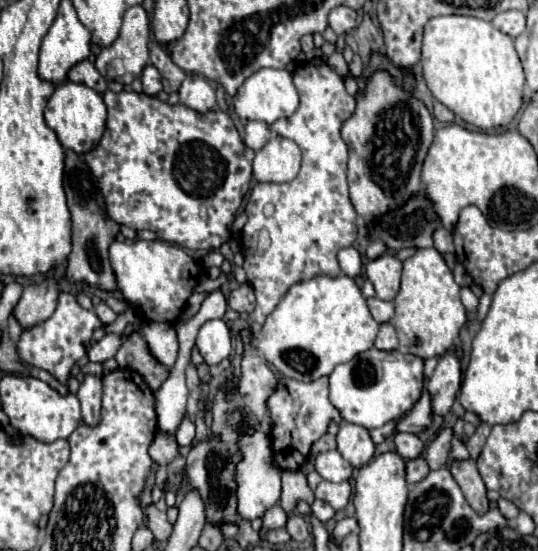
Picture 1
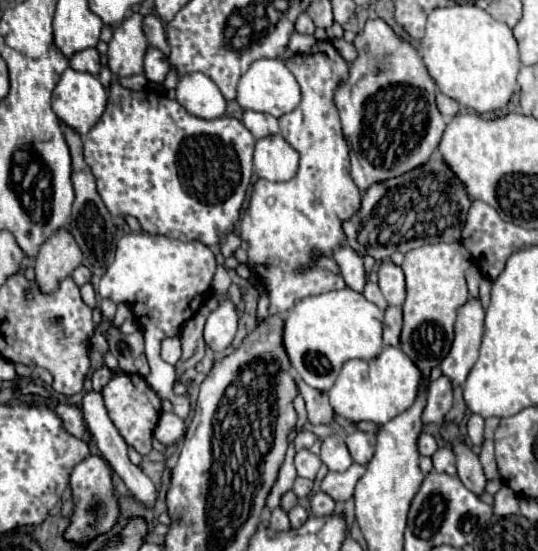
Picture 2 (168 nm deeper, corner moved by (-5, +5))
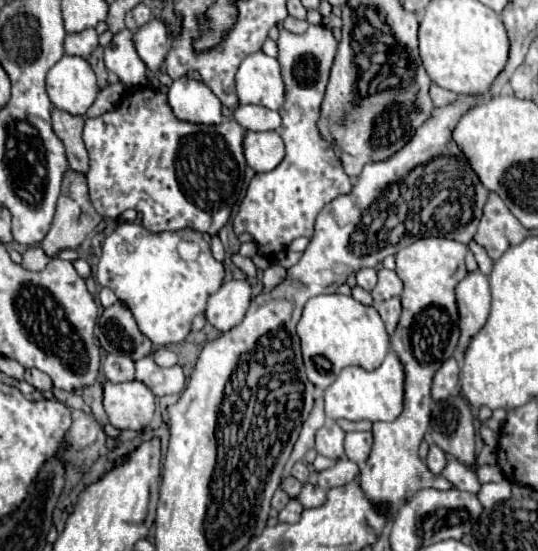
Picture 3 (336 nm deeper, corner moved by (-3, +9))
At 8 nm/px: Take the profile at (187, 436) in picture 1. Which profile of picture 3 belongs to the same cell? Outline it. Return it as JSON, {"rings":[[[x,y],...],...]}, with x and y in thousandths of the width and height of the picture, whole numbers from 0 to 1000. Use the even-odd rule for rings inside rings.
{"rings":[[[232,401],[232,405],[225,405],[199,434],[195,434],[195,441],[191,441],[191,459],[188,459],[188,466],[184,466],[184,477],[180,477],[180,495],[177,495],[177,503],[180,503],[180,514],[188,517],[188,521],[203,521],[217,539],[221,539],[221,546],[229,546],[240,561],[243,561],[243,568],[247,568],[247,575],[251,575],[251,583],[255,583],[255,590],[258,590],[258,597],[262,597],[262,604],[284,623],[284,633],[292,633],[292,630],[299,630],[299,626],[307,626],[307,623],[333,623],[333,619],[340,619],[344,615],[344,608],[355,601],[355,583],[359,583],[359,575],[362,572],[370,572],[370,568],[377,568],[381,564],[381,554],[385,554],[385,543],[388,543],[388,535],[392,532],[400,532],[407,521],[411,521],[411,510],[414,510],[418,499],[416,483],[411,477],[403,477],[400,470],[396,470],[396,463],[392,463],[392,430],[385,426],[385,423],[370,423],[370,419],[348,419],[348,416],[340,416],[340,419],[303,419],[303,423],[281,423],[281,419],[273,419],[266,408],[255,408],[255,405],[240,405],[240,401]],[[336,441],[359,441],[359,445],[366,445],[366,466],[362,470],[355,470],[355,474],[348,474],[344,466],[336,466],[333,463],[333,445]]]}

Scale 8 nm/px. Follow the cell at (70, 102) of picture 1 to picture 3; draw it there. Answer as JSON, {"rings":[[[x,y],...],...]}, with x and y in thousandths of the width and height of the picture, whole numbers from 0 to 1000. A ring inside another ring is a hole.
{"rings":[[[121,100],[87,132],[87,169],[99,194],[154,212],[173,191],[184,158],[158,107]]]}

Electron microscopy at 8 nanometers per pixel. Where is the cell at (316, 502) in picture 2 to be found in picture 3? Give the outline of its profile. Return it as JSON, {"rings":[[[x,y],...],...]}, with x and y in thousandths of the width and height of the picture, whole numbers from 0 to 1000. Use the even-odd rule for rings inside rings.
{"rings":[[[567,877],[552,906],[556,906],[556,913],[559,913],[567,924],[578,924],[578,920],[597,920],[597,917],[608,909],[608,891],[600,891],[593,880]]]}

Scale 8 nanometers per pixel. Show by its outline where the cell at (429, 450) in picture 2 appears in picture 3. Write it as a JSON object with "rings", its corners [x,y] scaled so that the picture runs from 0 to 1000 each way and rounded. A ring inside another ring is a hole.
{"rings":[[[801,804],[797,808],[797,826],[794,826],[794,848],[797,848],[797,855],[809,858],[809,862],[816,862],[820,851],[827,848],[827,840],[831,840],[827,822],[809,804]]]}

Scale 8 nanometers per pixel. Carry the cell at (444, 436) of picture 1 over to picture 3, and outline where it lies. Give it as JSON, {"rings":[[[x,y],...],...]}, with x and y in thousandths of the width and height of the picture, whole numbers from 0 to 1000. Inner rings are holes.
{"rings":[[[835,833],[827,851],[820,855],[820,866],[827,866],[831,873],[838,873],[846,884],[853,884],[857,891],[875,891],[875,895],[887,895],[894,887],[890,873],[887,873],[887,862],[864,848],[861,840],[853,840],[849,833]]]}

